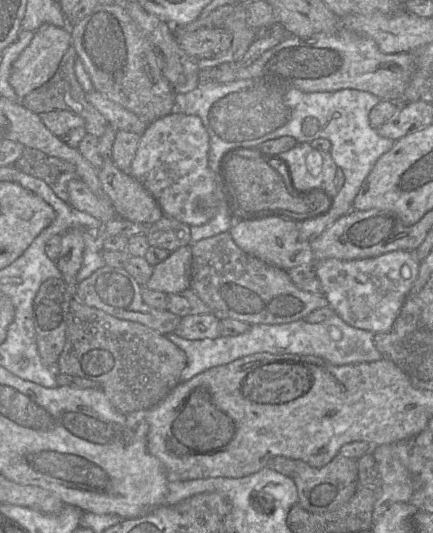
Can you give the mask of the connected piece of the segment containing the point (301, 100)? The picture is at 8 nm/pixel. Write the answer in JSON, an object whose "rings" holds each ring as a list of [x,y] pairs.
{"rings":[[[185,57],[185,83],[176,93],[176,109],[201,118],[210,137],[208,161],[217,174],[223,199],[214,217],[204,225],[190,226],[192,243],[229,232],[234,222],[228,217],[224,204],[224,189],[220,168],[224,158],[235,148],[256,148],[261,143],[282,136],[291,136],[298,143],[309,143],[317,138],[331,142],[330,155],[345,176],[343,187],[332,198],[328,216],[333,224],[354,209],[353,203],[364,180],[377,160],[391,150],[395,141],[378,134],[370,125],[369,113],[381,99],[357,89],[331,92],[304,92],[297,88],[276,89],[252,79],[228,83],[199,81],[200,68],[195,60]]]}

